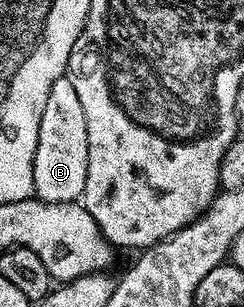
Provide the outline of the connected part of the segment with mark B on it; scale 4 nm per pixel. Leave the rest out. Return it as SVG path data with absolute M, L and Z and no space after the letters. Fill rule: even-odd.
M64 77L53 81L53 89L49 89L49 101L45 101L45 113L41 113L37 153L33 157L34 198L43 203L74 203L82 200L85 173L89 173L89 133L85 129L85 109L81 109L81 100L77 97L77 89L73 89L73 81Z

